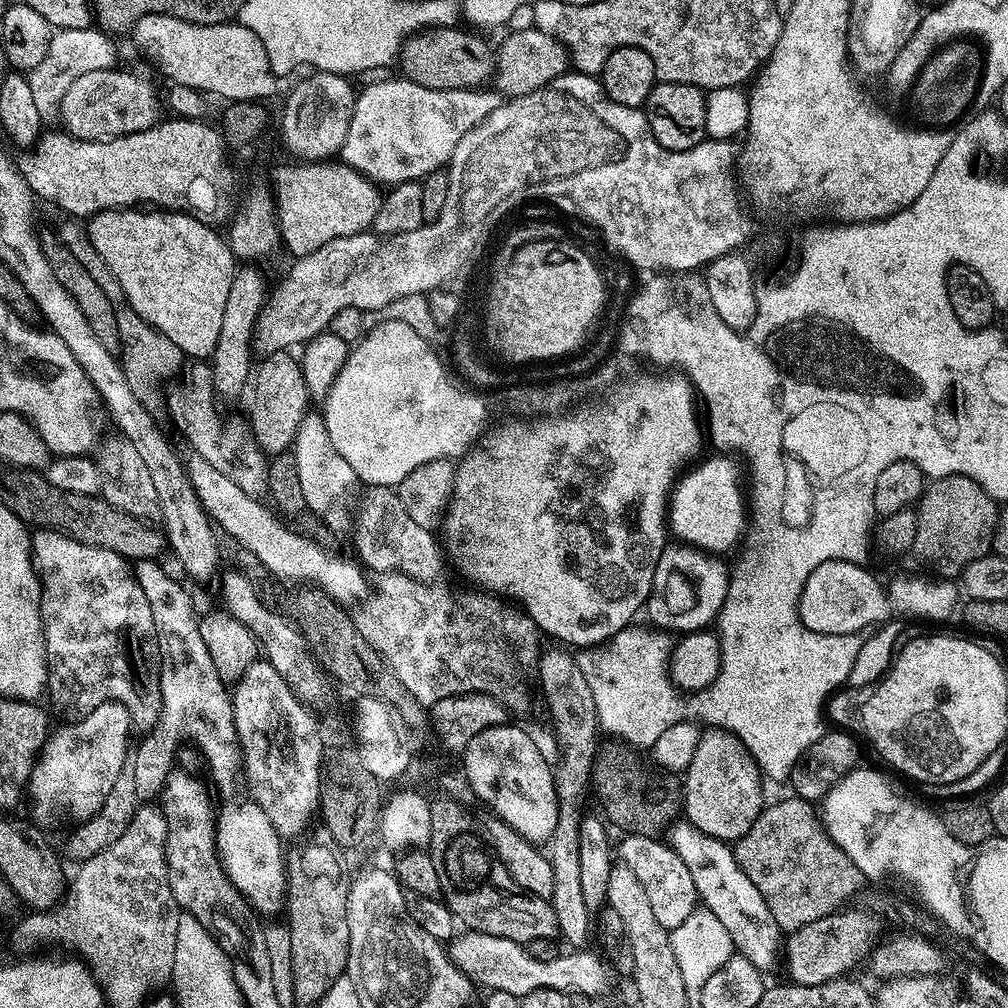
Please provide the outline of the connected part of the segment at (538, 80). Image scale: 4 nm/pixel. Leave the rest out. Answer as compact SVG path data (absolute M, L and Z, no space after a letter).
M533 27L528 30L509 31L494 56L494 84L504 96L525 96L555 85L556 80L565 75L570 68L570 55L558 38Z

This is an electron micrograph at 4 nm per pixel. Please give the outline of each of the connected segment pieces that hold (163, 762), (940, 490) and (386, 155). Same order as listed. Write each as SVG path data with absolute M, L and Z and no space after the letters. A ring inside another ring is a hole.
M152 568L149 572L135 573L136 584L150 602L150 614L154 614L154 630L160 651L160 689L162 710L156 719L155 728L141 742L135 745L130 767L134 770L138 798L141 802L153 799L152 792L163 793L168 783L172 759L183 740L196 744L204 755L212 772L232 776L241 771L242 753L240 739L236 733L234 710L229 685L214 670L210 650L202 642L198 611L192 605L192 596L172 576ZM136 754L136 757L135 757Z
M944 476L941 480L932 480L914 509L917 536L912 548L937 572L937 577L959 577L964 568L992 552L992 539L996 533L1000 508L997 501L970 477Z
M376 80L356 94L356 105L350 118L348 141L342 149L342 160L353 172L358 172L376 186L391 186L407 180L420 180L432 172L441 171L451 160L458 142L471 128L477 128L498 107L497 93L488 90L434 90L418 86L413 80Z

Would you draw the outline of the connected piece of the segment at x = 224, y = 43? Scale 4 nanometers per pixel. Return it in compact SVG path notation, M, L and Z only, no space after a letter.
M144 15L130 38L147 62L177 87L216 94L226 102L267 100L276 92L278 78L273 74L266 46L258 34L237 21L194 24L170 15Z

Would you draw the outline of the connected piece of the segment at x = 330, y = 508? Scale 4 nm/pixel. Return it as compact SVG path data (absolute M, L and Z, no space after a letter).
M308 414L301 422L297 429L296 439L294 443L294 455L296 457L296 469L298 470L298 482L302 482L302 498L304 499L305 509L310 513L313 512L318 519L324 520L324 524L328 528L333 528L336 532L344 532L353 527L354 509L356 504L356 488L358 489L358 481L354 470L350 470L350 462L346 462L346 458L342 458L342 454L338 454L338 450L334 450L334 442L330 442L330 434L326 430L326 422L323 415Z

